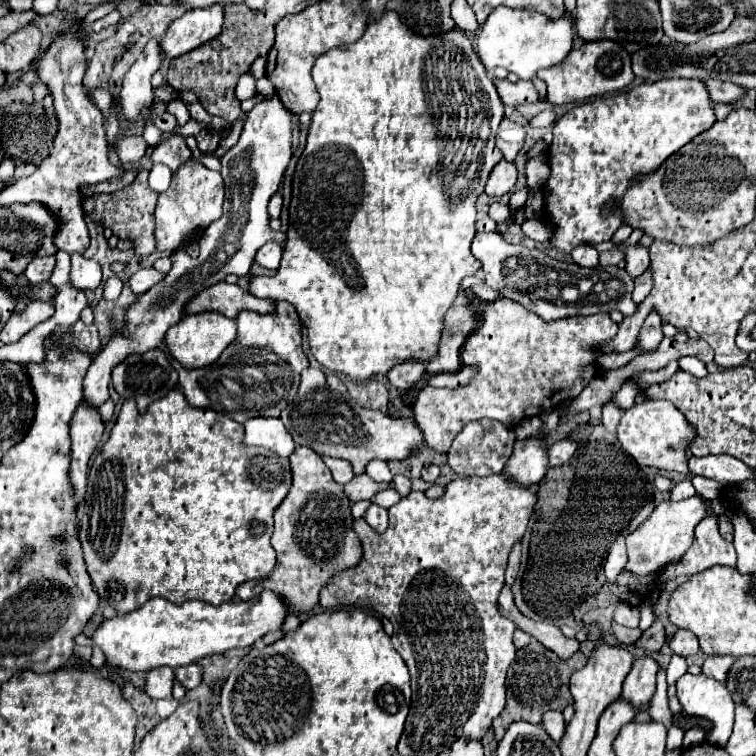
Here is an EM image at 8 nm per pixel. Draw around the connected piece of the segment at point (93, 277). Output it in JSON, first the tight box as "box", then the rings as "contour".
{"box":[71,255,101,291],"contour":[[[71,255],[71,285],[79,291],[97,289],[101,285],[101,267],[93,259],[85,259],[81,255]]]}

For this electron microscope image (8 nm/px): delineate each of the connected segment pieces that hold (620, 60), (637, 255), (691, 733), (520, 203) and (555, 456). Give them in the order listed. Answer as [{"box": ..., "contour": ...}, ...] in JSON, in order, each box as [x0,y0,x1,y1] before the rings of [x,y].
[{"box":[537,39,635,105],"contour":[[[609,39],[583,43],[581,47],[573,49],[561,65],[537,71],[537,77],[547,83],[547,101],[551,105],[567,105],[591,97],[601,97],[627,87],[635,79],[631,71],[631,55],[621,45]]]},{"box":[625,245,649,277],"contour":[[[631,245],[625,249],[627,257],[625,257],[625,269],[629,271],[631,277],[639,277],[649,269],[649,251],[645,247],[637,247]]]},{"box":[683,729,705,749],"contour":[[[689,729],[685,731],[685,739],[683,739],[683,749],[699,745],[705,741],[705,731],[703,729]]]},{"box":[509,187,531,211],"contour":[[[529,187],[517,190],[512,194],[509,201],[509,206],[512,211],[523,207],[528,199],[531,189]]]},{"box":[549,439,577,467],"contour":[[[561,439],[561,441],[557,441],[557,443],[549,449],[549,459],[551,459],[549,465],[555,467],[555,465],[567,463],[567,461],[573,457],[575,449],[577,449],[577,443],[575,443],[573,439]]]}]

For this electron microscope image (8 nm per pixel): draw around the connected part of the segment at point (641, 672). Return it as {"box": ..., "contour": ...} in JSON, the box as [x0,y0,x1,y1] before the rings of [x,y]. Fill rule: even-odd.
{"box":[623,657,659,711],"contour":[[[651,657],[635,659],[631,673],[627,675],[623,683],[623,699],[631,703],[637,711],[647,711],[649,701],[655,695],[655,675],[659,671],[659,665]]]}

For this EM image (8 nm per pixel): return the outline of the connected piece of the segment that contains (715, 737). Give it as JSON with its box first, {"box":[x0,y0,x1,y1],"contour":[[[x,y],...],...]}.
{"box":[677,673,735,747],"contour":[[[685,673],[677,681],[677,697],[687,715],[697,715],[713,721],[709,743],[723,747],[733,729],[735,703],[727,687],[707,675]]]}

